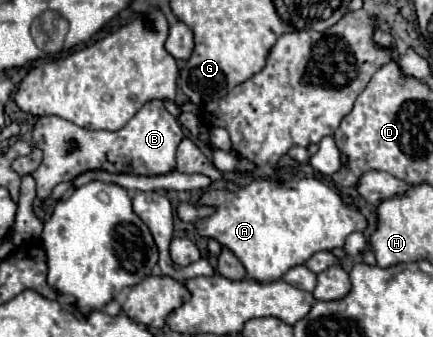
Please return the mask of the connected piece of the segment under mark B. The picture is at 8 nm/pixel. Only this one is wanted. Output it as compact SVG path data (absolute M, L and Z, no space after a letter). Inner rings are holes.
M162 100L146 102L134 118L120 130L86 130L58 116L44 116L34 122L32 144L44 152L44 160L32 174L38 184L38 198L48 198L56 184L72 180L88 170L106 170L110 174L168 174L176 168L176 148L184 138L178 120L164 108Z

